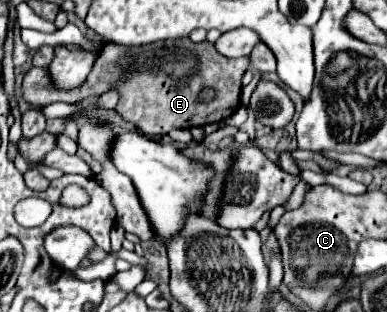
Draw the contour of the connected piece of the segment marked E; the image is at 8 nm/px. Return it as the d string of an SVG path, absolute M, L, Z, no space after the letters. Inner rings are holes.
M190 37L134 47L106 43L86 83L82 83L78 89L60 91L56 85L52 85L48 69L32 67L24 77L22 95L30 105L44 107L56 101L80 103L88 97L118 91L120 99L114 111L126 121L134 123L144 135L160 137L168 135L172 129L192 129L226 121L240 107L240 81L248 67L248 57L226 59L214 49L212 43L194 43ZM202 89L214 89L214 101L200 101Z

